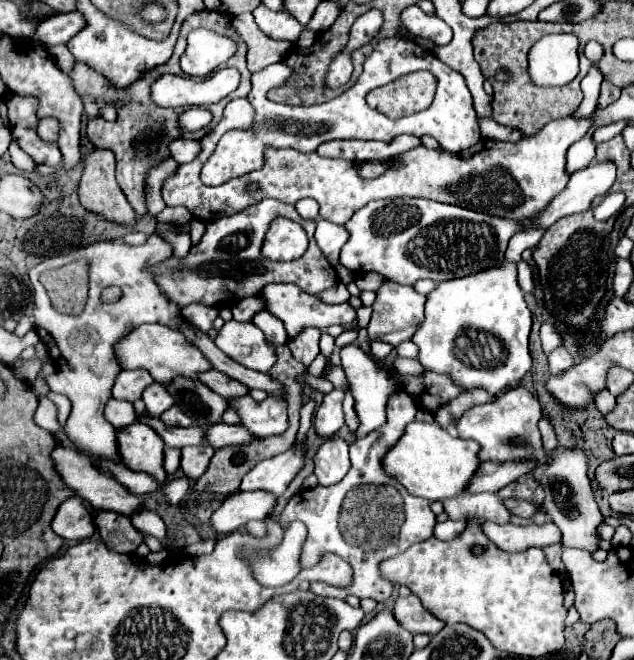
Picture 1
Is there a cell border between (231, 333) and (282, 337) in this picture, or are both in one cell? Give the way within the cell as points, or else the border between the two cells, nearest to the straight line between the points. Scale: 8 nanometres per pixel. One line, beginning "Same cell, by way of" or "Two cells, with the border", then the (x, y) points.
Two cells, with the border (252, 321), (264, 332), (268, 342), (275, 344), (277, 347)

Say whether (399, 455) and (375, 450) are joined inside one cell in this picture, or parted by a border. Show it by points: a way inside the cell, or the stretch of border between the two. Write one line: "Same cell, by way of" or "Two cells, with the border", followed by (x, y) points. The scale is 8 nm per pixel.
Two cells, with the border (406, 429), (402, 438), (398, 440), (398, 443), (383, 459), (383, 469), (386, 471), (386, 474), (389, 474), (400, 483)

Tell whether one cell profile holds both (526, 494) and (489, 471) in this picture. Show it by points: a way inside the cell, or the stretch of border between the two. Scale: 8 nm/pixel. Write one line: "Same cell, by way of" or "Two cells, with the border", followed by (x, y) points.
Two cells, with the border (497, 493), (498, 490), (509, 486), (513, 481), (518, 481), (522, 476), (534, 473)

